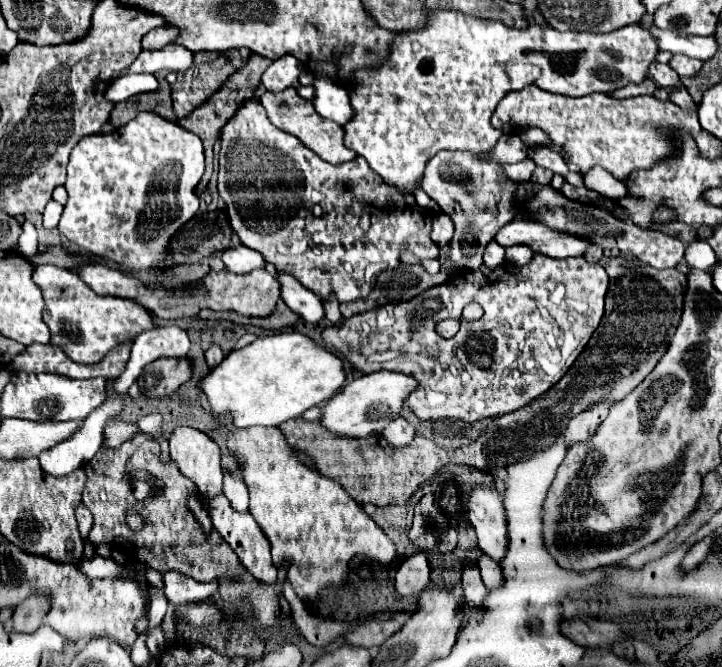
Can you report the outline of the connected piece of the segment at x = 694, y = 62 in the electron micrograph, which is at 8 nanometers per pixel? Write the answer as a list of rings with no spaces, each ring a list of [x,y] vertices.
[[[673,54],[669,66],[679,74],[679,76],[695,76],[701,70],[701,60],[685,56],[685,54]]]

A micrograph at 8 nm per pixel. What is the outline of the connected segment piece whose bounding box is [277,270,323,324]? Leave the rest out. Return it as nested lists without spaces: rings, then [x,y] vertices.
[[[277,270],[277,282],[281,286],[281,298],[283,302],[297,312],[305,322],[319,322],[323,320],[323,304],[321,300],[307,290],[299,280],[295,280],[289,272]]]

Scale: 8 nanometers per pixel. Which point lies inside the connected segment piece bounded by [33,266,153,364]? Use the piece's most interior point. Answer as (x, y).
(85, 325)

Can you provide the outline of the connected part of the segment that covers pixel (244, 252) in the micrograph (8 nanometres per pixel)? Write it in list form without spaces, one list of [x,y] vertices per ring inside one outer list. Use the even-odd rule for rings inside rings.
[[[239,244],[239,246],[233,246],[233,248],[227,248],[221,256],[221,260],[225,262],[227,270],[235,272],[235,274],[245,274],[245,272],[251,272],[253,268],[263,268],[265,260],[259,252]]]

